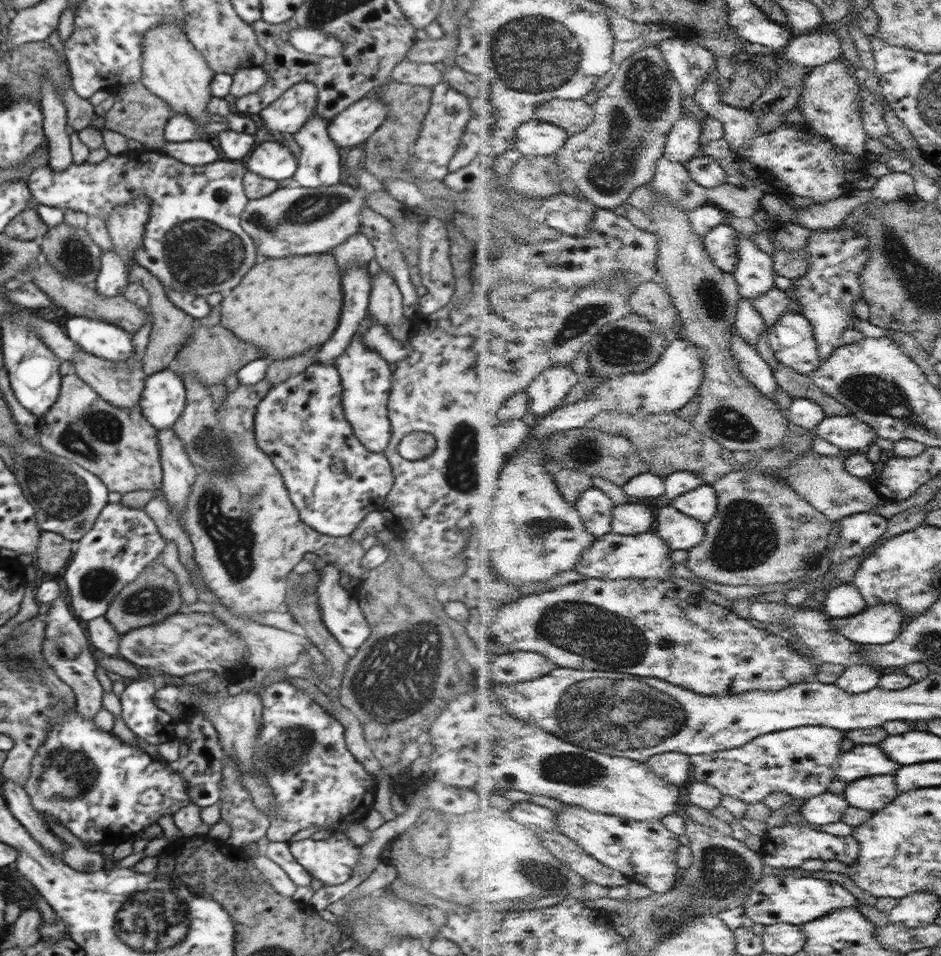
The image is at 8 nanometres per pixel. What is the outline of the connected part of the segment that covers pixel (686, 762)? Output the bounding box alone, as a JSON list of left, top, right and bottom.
[648,752,693,787]

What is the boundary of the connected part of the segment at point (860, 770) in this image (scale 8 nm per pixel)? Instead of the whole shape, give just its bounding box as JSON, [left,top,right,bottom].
[837,745,903,782]

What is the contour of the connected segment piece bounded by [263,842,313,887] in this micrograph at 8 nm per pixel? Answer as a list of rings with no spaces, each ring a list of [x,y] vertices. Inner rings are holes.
[[[270,842],[263,853],[278,864],[297,887],[308,886],[312,882],[313,876],[307,870],[304,870],[299,862],[296,862],[289,849],[288,842]]]

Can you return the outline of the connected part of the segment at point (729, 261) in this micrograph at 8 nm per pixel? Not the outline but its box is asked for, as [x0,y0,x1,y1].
[705,222,742,272]

